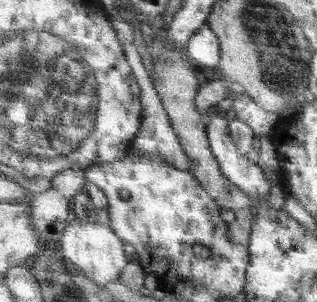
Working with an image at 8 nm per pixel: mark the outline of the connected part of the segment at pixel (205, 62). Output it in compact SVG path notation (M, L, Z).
M209 25L204 26L190 40L187 53L191 59L197 61L199 68L216 68L221 63L222 58L220 37Z

